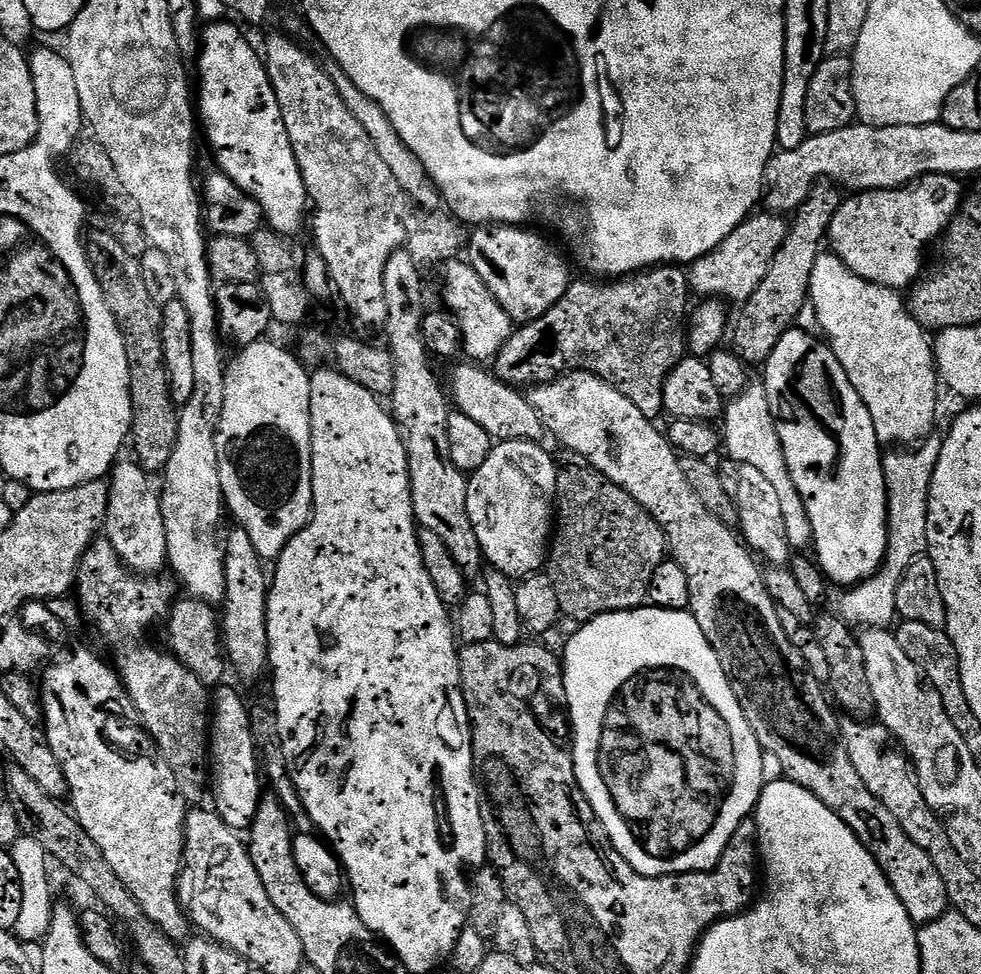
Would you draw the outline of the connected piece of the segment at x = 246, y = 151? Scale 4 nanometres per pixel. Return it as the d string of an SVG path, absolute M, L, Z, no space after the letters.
M229 22L209 23L203 29L198 53L200 64L200 92L198 88L198 120L202 125L202 136L208 139L216 155L215 167L254 200L264 212L267 227L289 238L306 224L306 209L309 207L308 191L298 170L298 158L290 146L290 134L286 134L286 122L282 122L282 110L274 94L274 86L268 77L268 68L263 55L244 37L241 25Z

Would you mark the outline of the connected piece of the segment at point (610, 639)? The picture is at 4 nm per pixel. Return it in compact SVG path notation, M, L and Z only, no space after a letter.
M655 606L631 608L628 612L607 612L596 616L577 628L580 629L569 638L568 645L562 651L562 663L570 717L572 761L582 794L586 794L618 854L622 854L622 858L626 858L626 862L630 862L638 874L677 876L679 872L709 872L722 858L730 838L734 838L734 830L738 830L741 822L755 813L756 803L765 785L762 778L762 756L765 751L754 730L750 730L750 722L746 722L746 714L734 694L732 682L725 674L722 662L718 662L718 654L714 654L702 626L698 626L688 610Z

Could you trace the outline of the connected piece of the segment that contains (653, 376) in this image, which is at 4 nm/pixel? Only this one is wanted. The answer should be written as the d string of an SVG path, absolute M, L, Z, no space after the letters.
M657 266L611 282L583 279L569 283L566 294L542 318L513 331L494 358L494 375L503 384L524 390L559 380L565 373L589 372L626 394L644 416L656 418L664 412L666 378L686 356L686 313L690 308L687 271L680 266Z

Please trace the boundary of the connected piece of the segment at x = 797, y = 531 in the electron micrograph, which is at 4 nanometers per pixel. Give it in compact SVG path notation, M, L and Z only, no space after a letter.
M750 382L742 390L742 394L727 401L722 413L722 444L737 460L737 465L753 467L775 487L779 505L782 506L782 517L786 526L786 538L791 547L804 550L812 544L812 527L806 514L806 506L794 486L794 478L790 478L790 470L786 466L786 454L782 450L782 442L778 438L776 419L770 410L770 398L766 398L763 383Z

